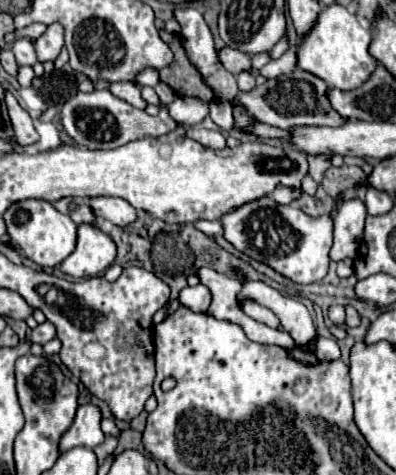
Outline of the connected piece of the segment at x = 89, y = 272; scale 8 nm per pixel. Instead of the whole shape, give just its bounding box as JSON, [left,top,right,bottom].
[60,224,116,278]

